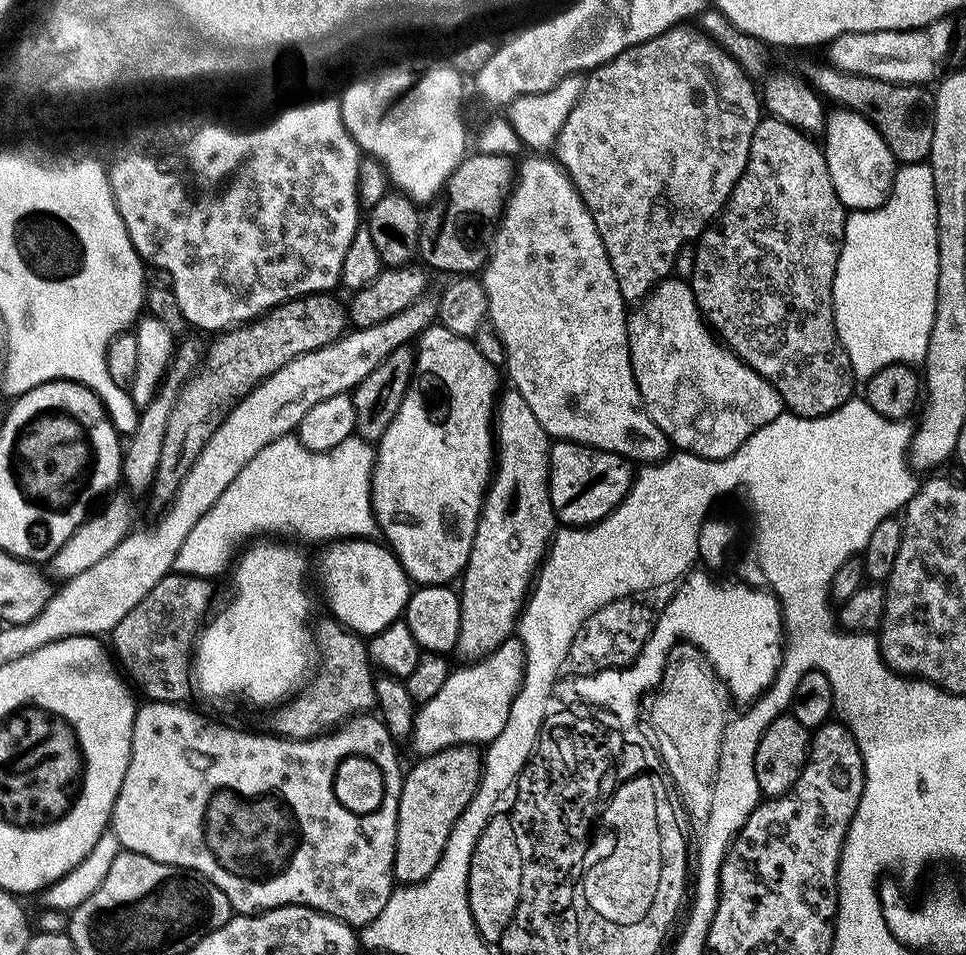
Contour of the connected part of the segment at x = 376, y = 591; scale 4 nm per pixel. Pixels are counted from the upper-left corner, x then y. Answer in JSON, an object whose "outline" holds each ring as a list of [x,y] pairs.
{"outline":[[[353,538],[329,543],[320,556],[320,580],[333,617],[346,628],[371,638],[401,619],[408,605],[410,581],[392,549],[372,538]]]}

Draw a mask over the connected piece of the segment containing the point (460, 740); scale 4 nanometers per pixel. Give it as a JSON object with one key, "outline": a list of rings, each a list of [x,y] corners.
{"outline":[[[519,638],[507,640],[483,660],[465,663],[446,678],[442,690],[430,702],[419,705],[412,727],[410,745],[417,757],[429,756],[459,744],[486,746],[506,726],[510,706],[526,680],[524,644]]]}

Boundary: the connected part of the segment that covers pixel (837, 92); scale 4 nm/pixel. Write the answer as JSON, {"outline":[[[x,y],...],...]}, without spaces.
{"outline":[[[827,62],[814,65],[806,73],[806,79],[825,101],[833,100],[833,105],[851,108],[868,117],[900,164],[927,161],[935,122],[933,93],[927,87],[919,84],[891,84],[869,76],[855,76],[849,72],[839,72]]]}

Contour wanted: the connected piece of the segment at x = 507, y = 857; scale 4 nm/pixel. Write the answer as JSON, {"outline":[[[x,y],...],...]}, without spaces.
{"outline":[[[507,814],[495,815],[492,817],[492,821],[486,826],[486,830],[482,834],[482,838],[478,838],[478,846],[474,850],[474,858],[470,862],[470,878],[468,879],[468,901],[470,902],[470,910],[472,911],[472,917],[474,922],[482,922],[484,920],[484,914],[486,914],[486,906],[490,902],[498,902],[498,904],[512,904],[520,892],[520,876],[528,876],[528,874],[522,874],[522,866],[524,862],[520,862],[519,842],[517,833],[510,828],[510,818]]]}

